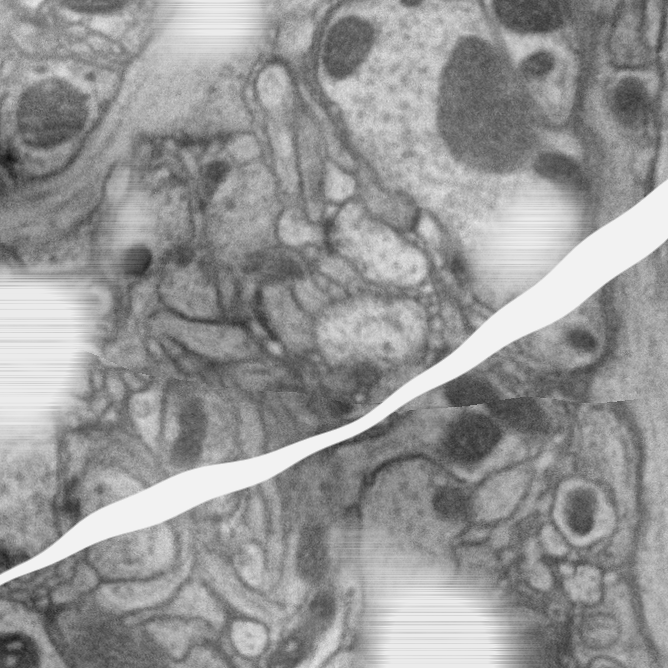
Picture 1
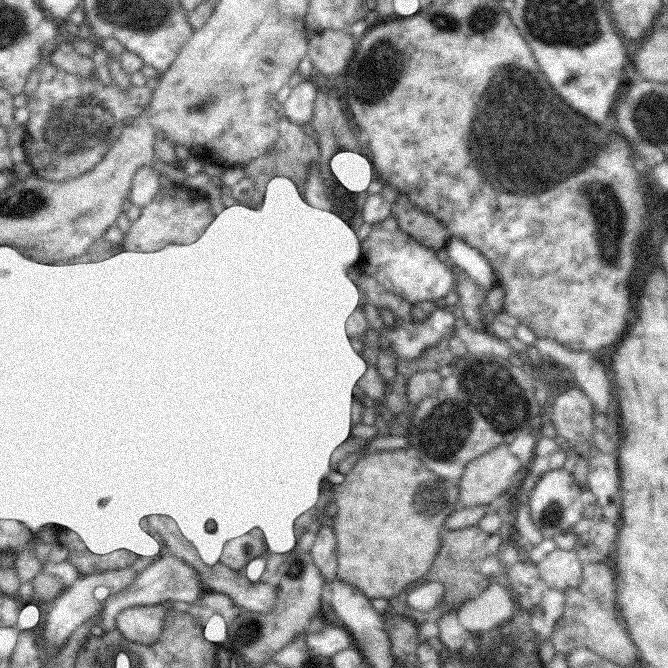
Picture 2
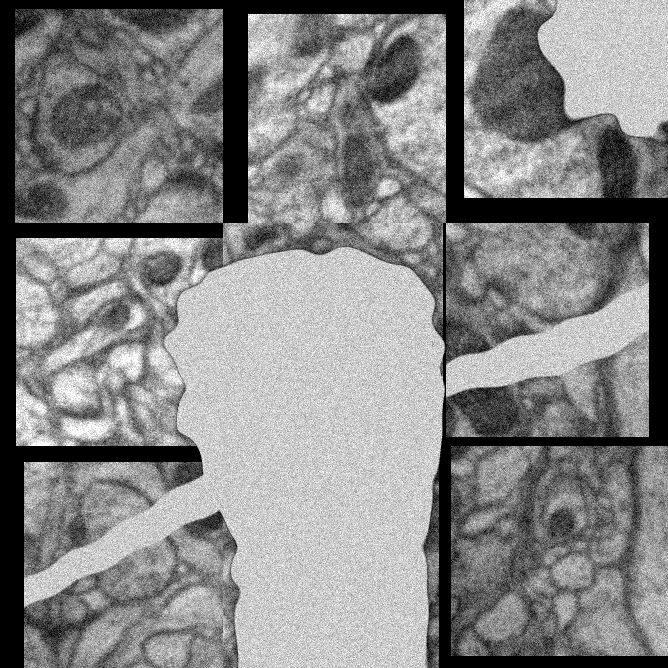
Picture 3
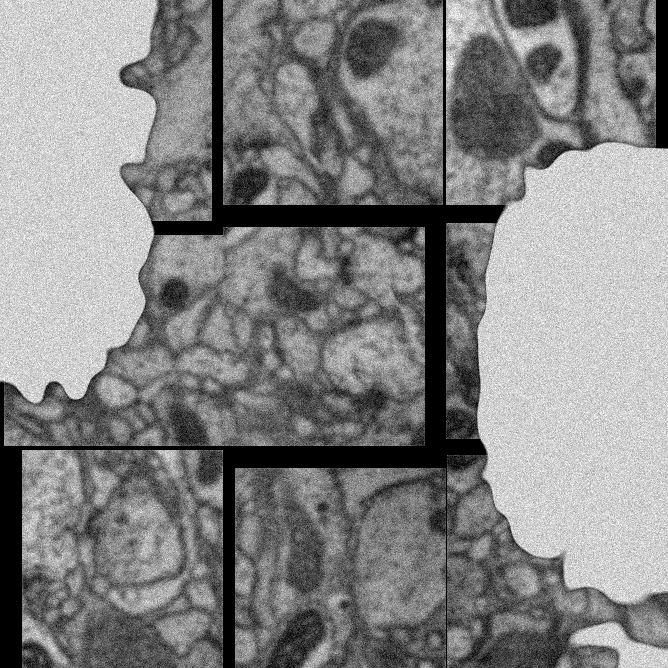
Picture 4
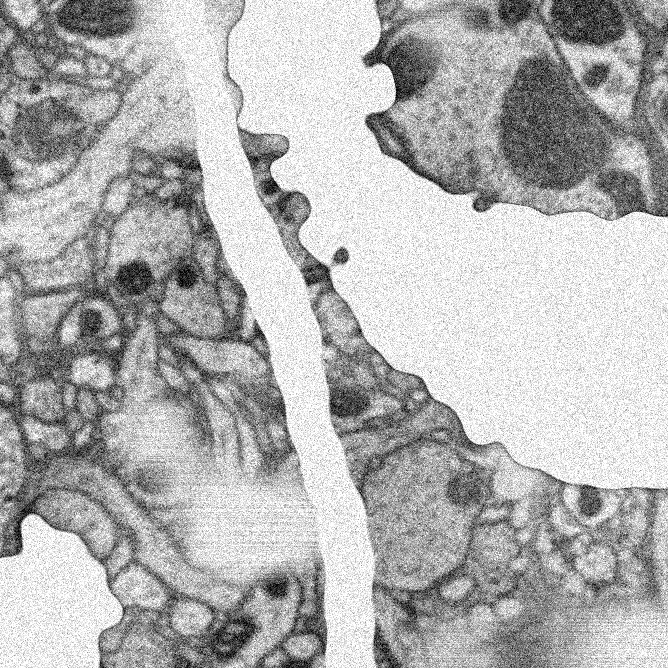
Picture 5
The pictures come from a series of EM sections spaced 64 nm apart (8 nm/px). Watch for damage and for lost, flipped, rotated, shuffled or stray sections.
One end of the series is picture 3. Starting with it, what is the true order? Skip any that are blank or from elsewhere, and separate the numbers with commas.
3, 2, 5, 1, 4

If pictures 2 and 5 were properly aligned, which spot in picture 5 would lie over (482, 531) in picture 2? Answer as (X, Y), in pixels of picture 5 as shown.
(517, 524)

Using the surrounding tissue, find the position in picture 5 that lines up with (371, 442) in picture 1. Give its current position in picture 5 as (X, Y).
(383, 429)

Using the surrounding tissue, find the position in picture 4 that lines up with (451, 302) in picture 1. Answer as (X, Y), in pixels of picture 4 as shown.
(455, 298)

